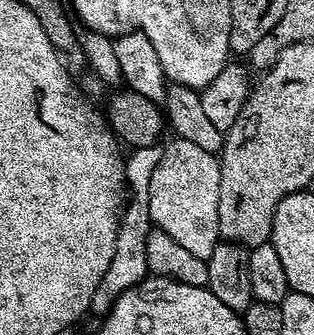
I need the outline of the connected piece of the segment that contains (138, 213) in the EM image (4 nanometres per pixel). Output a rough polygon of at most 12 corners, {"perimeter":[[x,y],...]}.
{"perimeter":[[159,144],[132,149],[124,163],[130,196],[114,259],[91,312],[108,316],[127,289],[149,276],[150,178]]}

